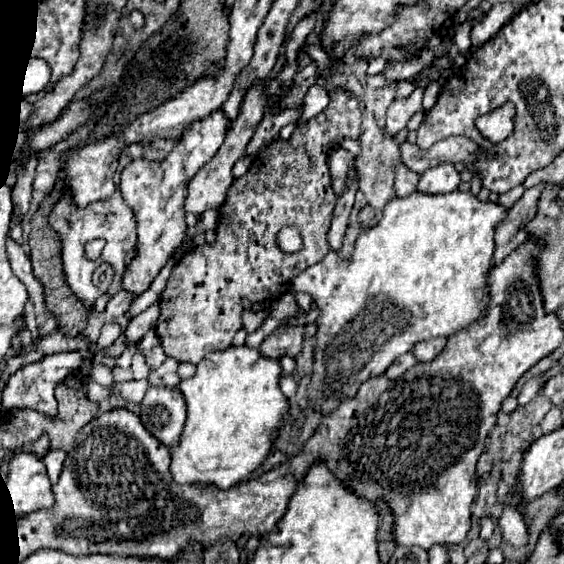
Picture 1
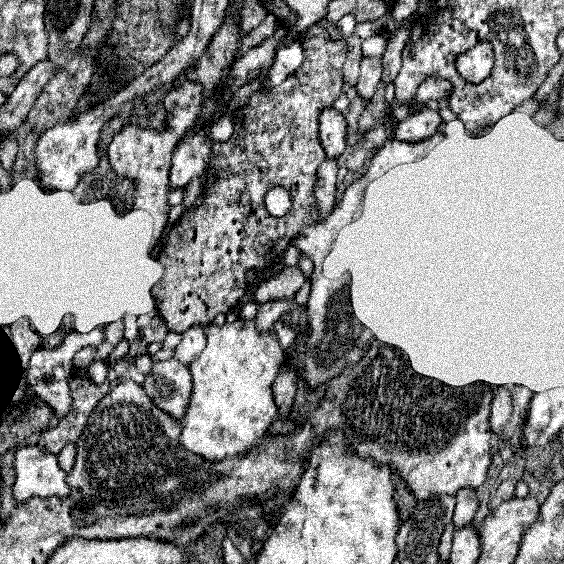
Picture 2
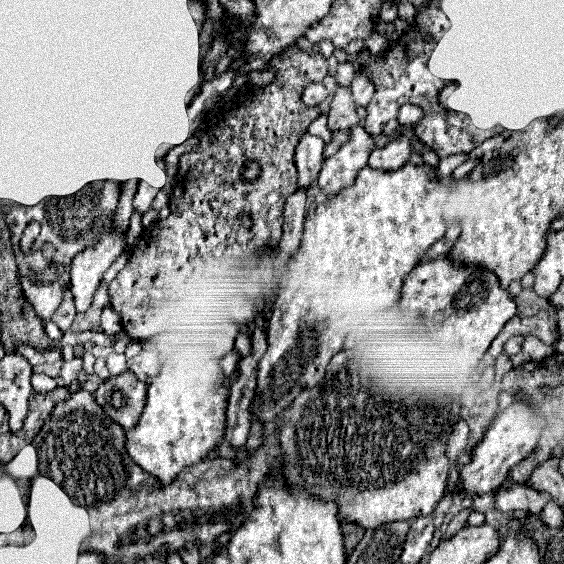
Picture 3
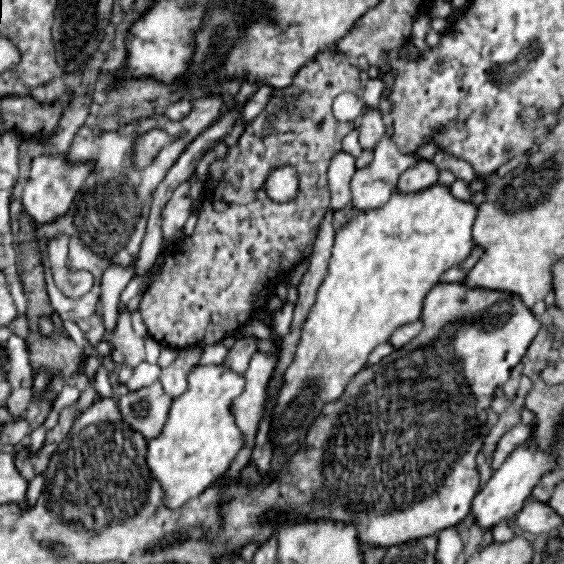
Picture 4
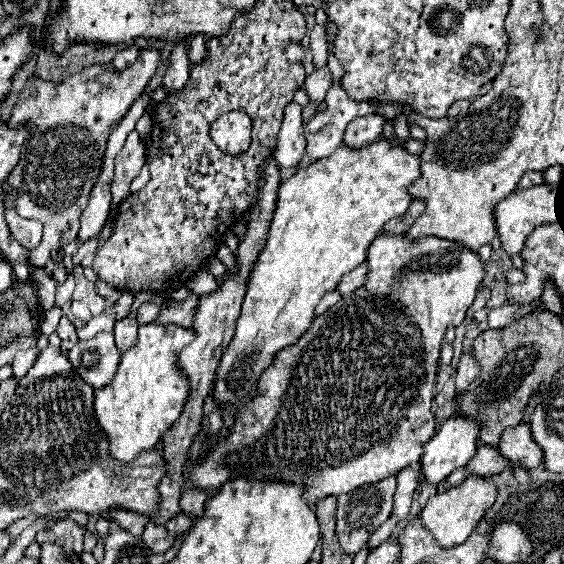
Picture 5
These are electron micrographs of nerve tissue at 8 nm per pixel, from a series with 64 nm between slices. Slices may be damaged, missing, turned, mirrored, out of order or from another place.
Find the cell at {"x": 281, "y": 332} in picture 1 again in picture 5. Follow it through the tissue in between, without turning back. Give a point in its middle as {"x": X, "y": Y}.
{"x": 182, "y": 314}

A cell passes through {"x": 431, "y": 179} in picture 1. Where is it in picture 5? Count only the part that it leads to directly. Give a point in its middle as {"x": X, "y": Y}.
{"x": 365, "y": 131}

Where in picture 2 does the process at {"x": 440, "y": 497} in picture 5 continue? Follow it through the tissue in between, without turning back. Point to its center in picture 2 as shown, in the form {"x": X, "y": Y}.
{"x": 503, "y": 532}

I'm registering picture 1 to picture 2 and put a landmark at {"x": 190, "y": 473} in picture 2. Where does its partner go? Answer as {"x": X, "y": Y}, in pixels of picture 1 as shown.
{"x": 170, "y": 502}

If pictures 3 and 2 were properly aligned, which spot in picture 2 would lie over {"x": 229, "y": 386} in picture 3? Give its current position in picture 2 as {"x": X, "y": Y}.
{"x": 270, "y": 369}

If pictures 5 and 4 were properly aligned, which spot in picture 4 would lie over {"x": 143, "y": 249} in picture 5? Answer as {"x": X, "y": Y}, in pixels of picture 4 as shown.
{"x": 191, "y": 300}

